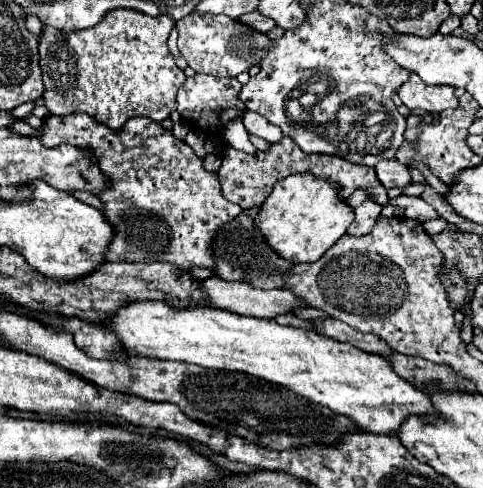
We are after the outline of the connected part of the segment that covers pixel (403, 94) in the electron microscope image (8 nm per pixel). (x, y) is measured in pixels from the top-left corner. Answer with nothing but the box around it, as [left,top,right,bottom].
[398,73,458,113]

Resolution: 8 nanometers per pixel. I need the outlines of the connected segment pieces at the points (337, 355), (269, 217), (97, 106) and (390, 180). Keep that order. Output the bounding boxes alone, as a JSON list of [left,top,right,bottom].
[[96,301,432,433],[256,173,354,263],[40,9,186,131],[376,159,410,189]]

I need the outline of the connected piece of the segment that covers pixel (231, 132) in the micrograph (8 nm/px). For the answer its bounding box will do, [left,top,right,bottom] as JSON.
[224,119,258,154]

